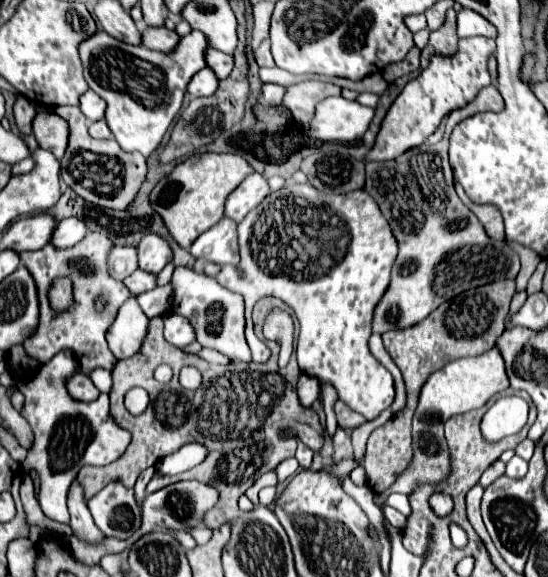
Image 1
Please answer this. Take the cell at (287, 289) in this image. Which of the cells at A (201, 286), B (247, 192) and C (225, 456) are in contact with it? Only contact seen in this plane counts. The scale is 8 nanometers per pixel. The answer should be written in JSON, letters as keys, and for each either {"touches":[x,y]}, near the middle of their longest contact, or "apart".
{"A":{"touches":[243,311]},"B":{"touches":[254,208]},"C":{"touches":[298,366]}}

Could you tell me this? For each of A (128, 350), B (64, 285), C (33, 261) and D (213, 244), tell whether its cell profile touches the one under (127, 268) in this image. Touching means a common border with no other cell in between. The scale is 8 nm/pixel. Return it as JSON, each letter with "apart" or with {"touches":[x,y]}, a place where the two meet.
{"A":"apart","B":"apart","C":{"touches":[108,268]},"D":"apart"}

